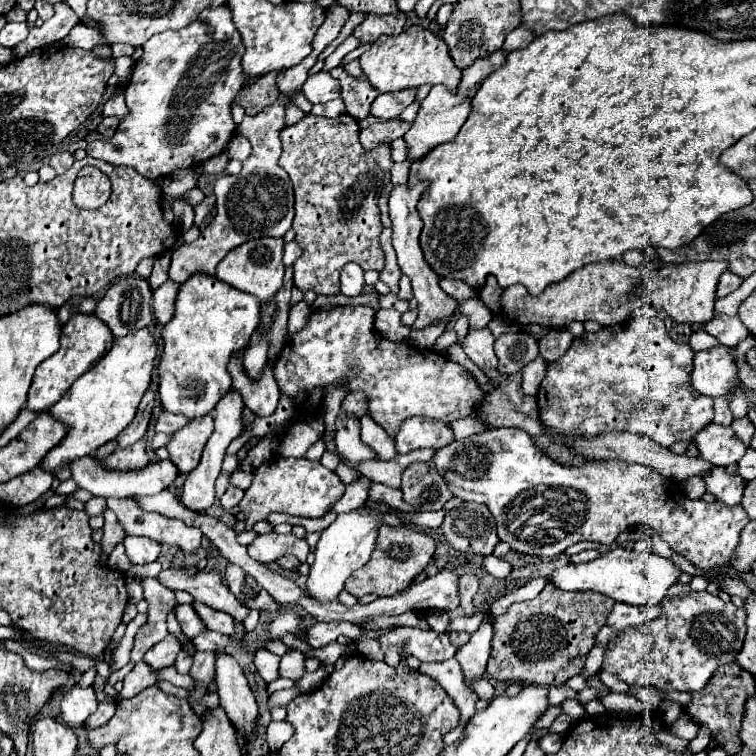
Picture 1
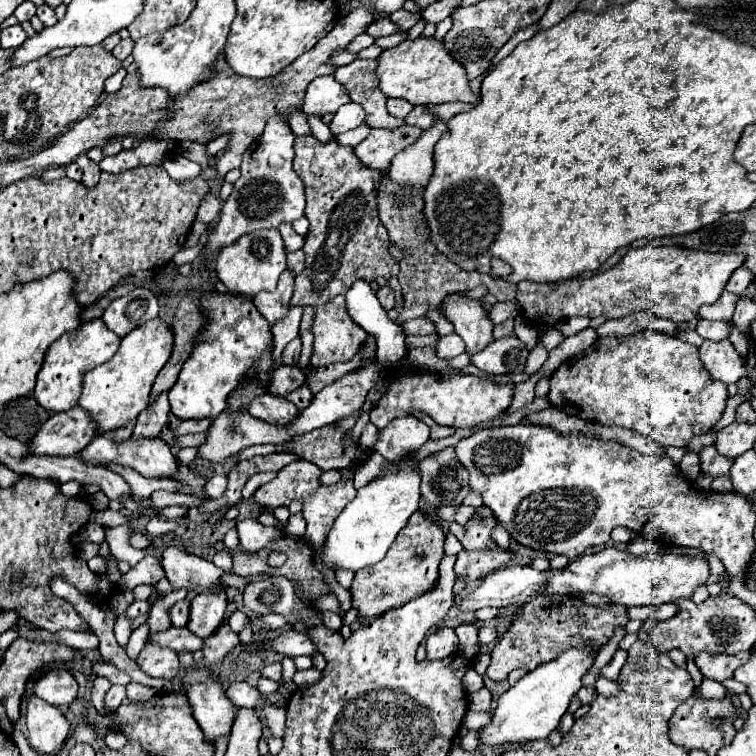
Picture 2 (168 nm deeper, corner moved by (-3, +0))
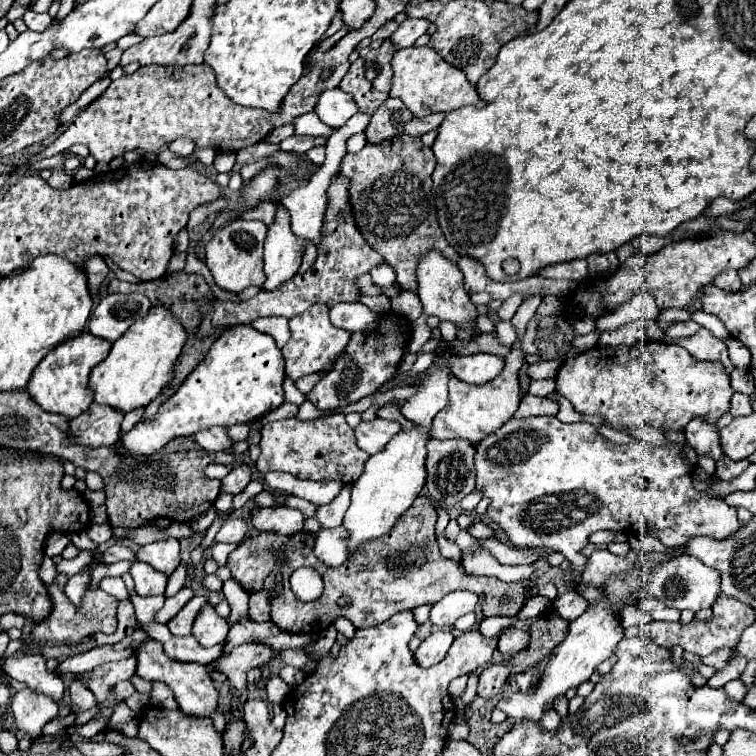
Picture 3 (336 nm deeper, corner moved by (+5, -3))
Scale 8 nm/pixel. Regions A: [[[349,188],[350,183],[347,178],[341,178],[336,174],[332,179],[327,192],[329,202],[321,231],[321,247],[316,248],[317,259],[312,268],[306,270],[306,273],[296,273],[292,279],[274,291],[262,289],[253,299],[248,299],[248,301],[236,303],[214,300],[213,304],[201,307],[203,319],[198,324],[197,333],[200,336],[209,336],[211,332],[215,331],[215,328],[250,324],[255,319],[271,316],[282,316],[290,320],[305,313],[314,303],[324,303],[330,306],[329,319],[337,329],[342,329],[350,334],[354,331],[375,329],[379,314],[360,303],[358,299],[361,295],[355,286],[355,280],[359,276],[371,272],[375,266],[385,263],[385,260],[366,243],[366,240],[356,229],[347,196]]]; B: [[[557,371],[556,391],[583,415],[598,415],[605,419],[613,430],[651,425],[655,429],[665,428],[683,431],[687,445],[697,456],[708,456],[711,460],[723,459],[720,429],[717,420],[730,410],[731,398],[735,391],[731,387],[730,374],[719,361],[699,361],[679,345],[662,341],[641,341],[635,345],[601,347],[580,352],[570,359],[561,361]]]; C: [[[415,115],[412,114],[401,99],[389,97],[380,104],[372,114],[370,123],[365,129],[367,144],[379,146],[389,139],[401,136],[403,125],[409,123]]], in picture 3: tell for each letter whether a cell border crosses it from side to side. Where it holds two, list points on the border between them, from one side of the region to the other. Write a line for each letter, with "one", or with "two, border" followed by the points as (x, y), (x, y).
A: two, border (358, 301), (341, 301), (330, 307)
B: two, border (715, 422), (707, 421), (703, 417), (693, 417), (683, 430)
C: one

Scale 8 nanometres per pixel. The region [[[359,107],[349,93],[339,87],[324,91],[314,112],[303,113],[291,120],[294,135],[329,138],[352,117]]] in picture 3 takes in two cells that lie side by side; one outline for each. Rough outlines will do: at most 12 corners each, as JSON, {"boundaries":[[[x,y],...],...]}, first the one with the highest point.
{"boundaries":[[[339,87],[324,91],[314,112],[338,130],[359,107]],[[316,112],[291,120],[294,135],[329,138],[334,128],[322,123]]]}

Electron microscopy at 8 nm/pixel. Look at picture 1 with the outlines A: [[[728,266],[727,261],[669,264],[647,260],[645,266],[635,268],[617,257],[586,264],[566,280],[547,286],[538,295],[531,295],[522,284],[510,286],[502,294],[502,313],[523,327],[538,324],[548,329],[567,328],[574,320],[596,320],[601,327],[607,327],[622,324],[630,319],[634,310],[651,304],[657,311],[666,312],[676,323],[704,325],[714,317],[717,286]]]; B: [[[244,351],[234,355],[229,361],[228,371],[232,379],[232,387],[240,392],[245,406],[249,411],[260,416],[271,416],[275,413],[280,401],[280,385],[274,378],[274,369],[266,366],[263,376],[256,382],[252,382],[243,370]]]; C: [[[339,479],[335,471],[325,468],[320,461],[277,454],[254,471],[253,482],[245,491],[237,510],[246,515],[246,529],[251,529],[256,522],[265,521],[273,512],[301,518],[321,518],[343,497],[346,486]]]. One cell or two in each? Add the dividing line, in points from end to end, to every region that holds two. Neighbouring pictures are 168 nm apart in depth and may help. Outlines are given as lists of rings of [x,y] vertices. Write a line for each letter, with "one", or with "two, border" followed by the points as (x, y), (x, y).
A: one
B: one
C: one

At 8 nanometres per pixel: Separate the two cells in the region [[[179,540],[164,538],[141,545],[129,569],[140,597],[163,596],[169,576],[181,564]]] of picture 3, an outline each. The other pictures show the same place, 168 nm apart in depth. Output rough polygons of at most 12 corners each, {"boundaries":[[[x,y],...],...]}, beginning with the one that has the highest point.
{"boundaries":[[[179,540],[141,545],[135,561],[171,576],[181,564]],[[135,560],[129,571],[137,595],[164,595],[169,576]]]}

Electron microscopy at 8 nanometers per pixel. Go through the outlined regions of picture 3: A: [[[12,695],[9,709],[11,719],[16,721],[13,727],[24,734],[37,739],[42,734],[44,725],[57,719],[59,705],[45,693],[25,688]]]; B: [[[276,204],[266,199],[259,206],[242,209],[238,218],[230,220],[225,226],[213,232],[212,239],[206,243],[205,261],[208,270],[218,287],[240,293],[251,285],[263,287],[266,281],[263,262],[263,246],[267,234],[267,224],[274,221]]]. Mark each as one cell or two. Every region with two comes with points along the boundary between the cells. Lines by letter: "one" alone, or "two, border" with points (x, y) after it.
A: one
B: two, border (240, 217), (247, 216), (263, 220), (267, 223)

